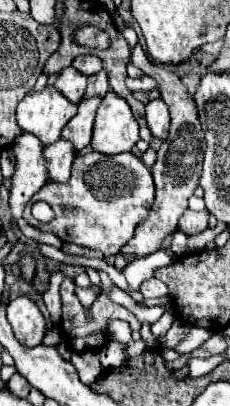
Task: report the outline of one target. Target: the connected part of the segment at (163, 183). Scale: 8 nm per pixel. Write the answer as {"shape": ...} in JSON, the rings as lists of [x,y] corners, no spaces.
{"shape":[[[137,45],[131,51],[131,63],[139,67],[145,75],[153,77],[157,81],[161,99],[167,103],[171,113],[171,131],[169,137],[163,141],[161,149],[157,151],[157,163],[151,167],[153,179],[155,179],[155,201],[151,207],[151,213],[147,215],[147,221],[139,223],[139,229],[135,229],[133,239],[121,249],[123,253],[135,253],[137,257],[145,257],[159,249],[165,235],[173,233],[177,229],[177,221],[187,209],[187,199],[193,195],[197,187],[197,179],[201,175],[201,163],[203,163],[203,149],[205,149],[205,137],[203,127],[197,115],[197,105],[191,97],[191,93],[185,89],[177,73],[159,67],[147,59],[141,45]]]}

